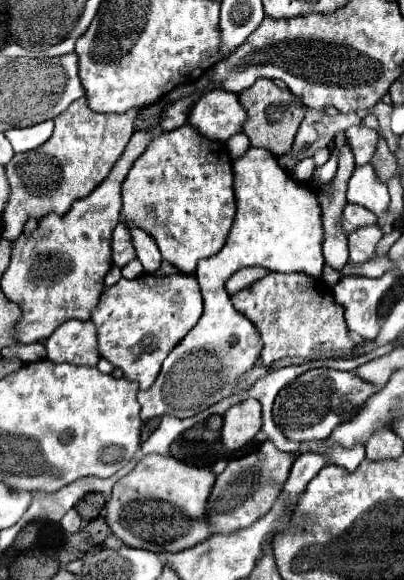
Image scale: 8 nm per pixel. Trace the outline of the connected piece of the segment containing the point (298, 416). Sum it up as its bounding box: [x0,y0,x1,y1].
[273,368,377,442]

